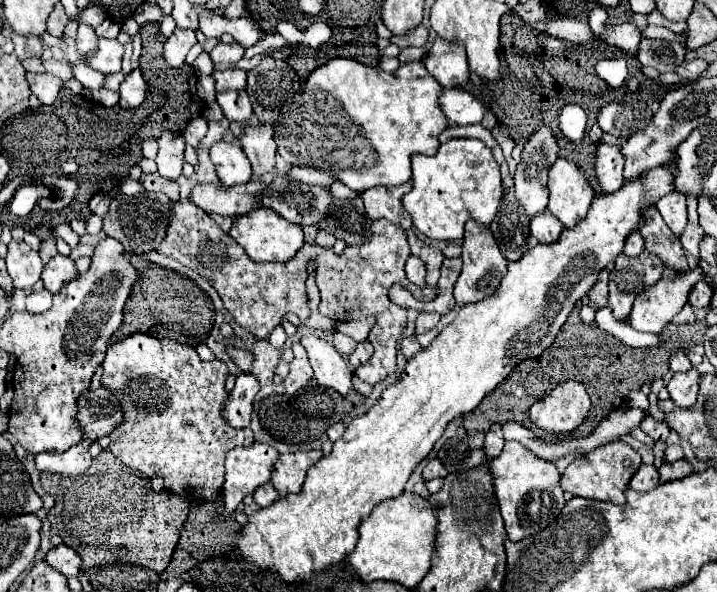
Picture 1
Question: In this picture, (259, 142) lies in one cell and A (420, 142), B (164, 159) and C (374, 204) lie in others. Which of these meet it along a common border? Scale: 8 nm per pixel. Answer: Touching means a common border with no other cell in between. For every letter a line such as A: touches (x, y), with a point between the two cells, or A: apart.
A: touches (274, 139)
B: apart
C: apart

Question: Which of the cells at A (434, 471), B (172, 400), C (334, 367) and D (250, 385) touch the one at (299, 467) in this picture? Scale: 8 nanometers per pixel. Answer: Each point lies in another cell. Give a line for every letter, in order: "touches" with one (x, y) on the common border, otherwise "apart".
A: apart
B: apart
C: apart
D: apart

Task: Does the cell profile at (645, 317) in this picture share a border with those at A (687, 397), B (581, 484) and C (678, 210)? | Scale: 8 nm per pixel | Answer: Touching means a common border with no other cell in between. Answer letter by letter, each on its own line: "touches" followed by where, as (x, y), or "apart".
A: apart
B: apart
C: apart

